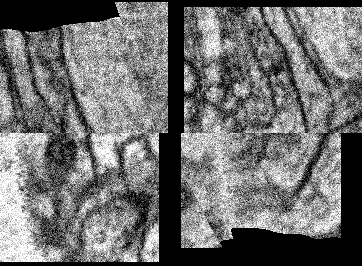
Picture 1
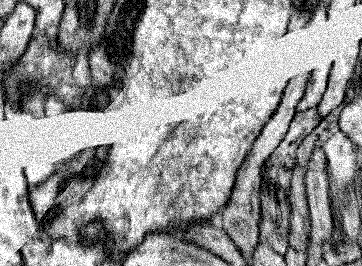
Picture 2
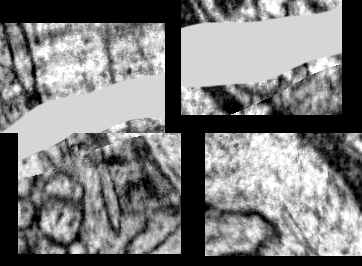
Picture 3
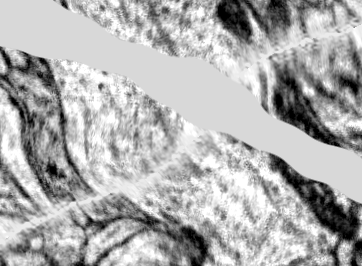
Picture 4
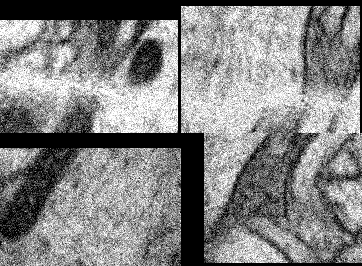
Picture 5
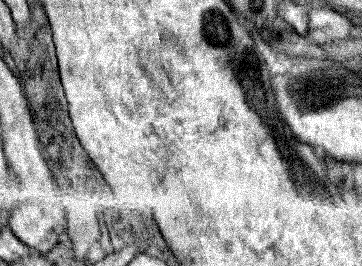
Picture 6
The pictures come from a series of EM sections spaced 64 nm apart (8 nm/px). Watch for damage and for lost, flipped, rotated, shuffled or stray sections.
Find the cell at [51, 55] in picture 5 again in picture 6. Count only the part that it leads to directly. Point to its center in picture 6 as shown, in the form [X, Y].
[297, 17]

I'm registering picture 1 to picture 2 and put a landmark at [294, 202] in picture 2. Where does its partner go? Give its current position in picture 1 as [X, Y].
[260, 72]

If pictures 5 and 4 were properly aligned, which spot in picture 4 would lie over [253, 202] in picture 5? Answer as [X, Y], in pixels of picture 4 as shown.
[116, 211]

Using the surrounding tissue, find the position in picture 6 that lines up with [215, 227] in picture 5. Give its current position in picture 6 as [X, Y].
[172, 250]

